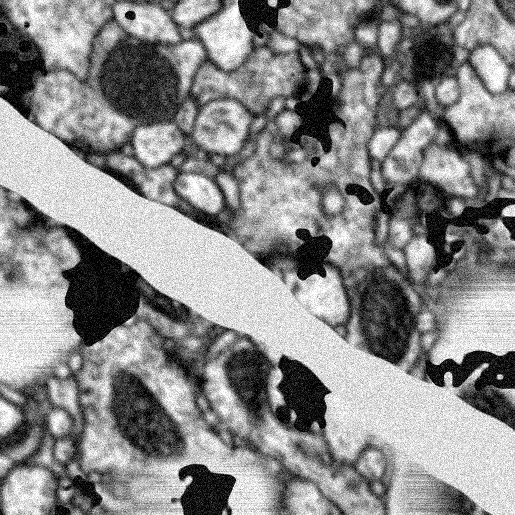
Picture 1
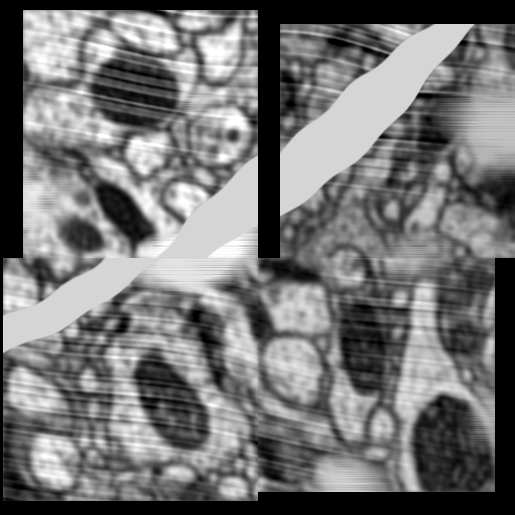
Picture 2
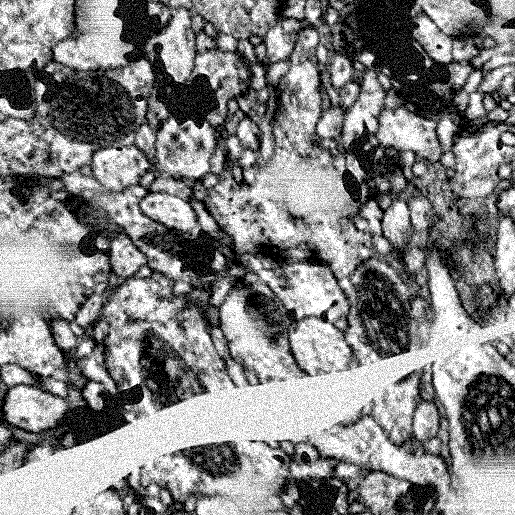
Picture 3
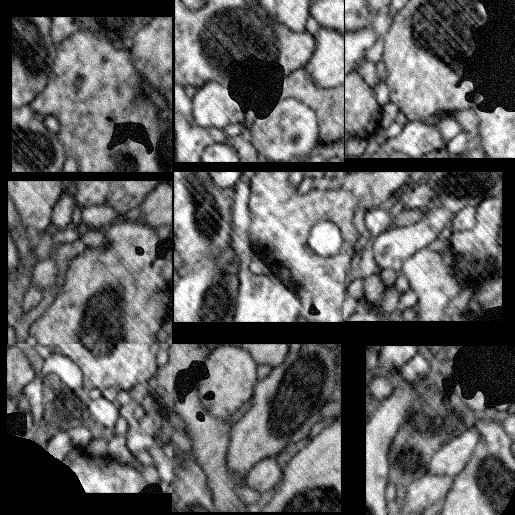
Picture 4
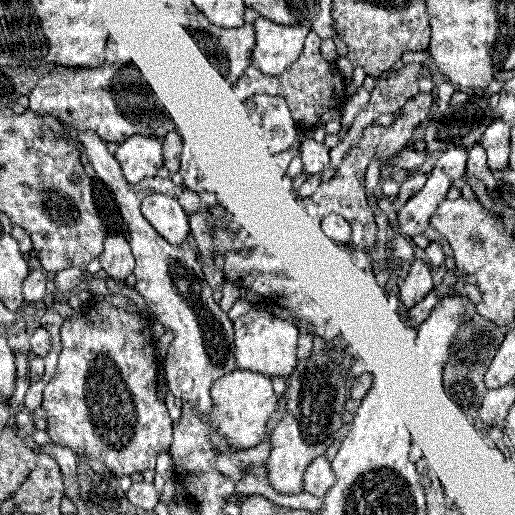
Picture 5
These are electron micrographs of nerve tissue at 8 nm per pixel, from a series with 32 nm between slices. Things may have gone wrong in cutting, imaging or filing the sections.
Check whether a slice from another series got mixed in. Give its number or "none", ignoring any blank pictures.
none

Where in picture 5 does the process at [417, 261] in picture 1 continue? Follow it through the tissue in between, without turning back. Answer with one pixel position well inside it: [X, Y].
[419, 282]

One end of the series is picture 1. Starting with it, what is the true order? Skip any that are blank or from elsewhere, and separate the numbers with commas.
1, 3, 4, 2, 5

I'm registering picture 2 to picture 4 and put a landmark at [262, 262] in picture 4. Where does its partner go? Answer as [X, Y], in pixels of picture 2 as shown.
[265, 270]

